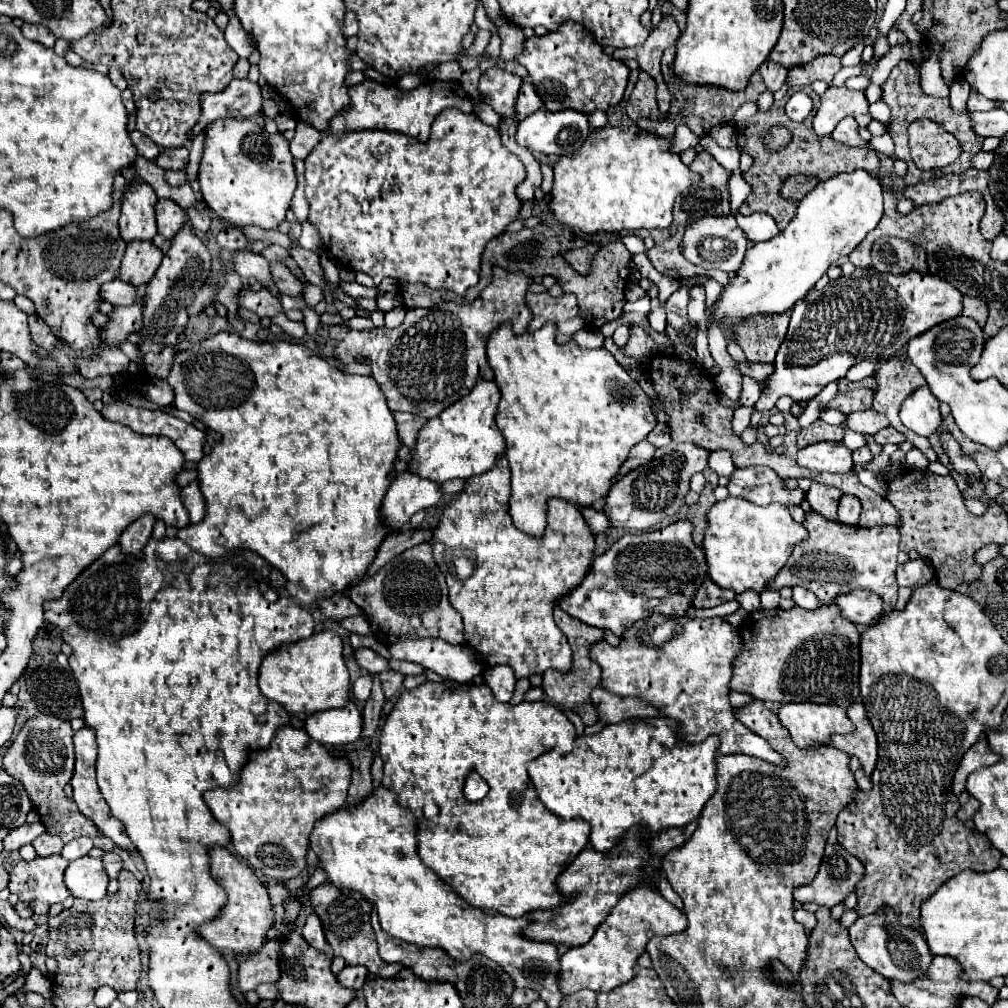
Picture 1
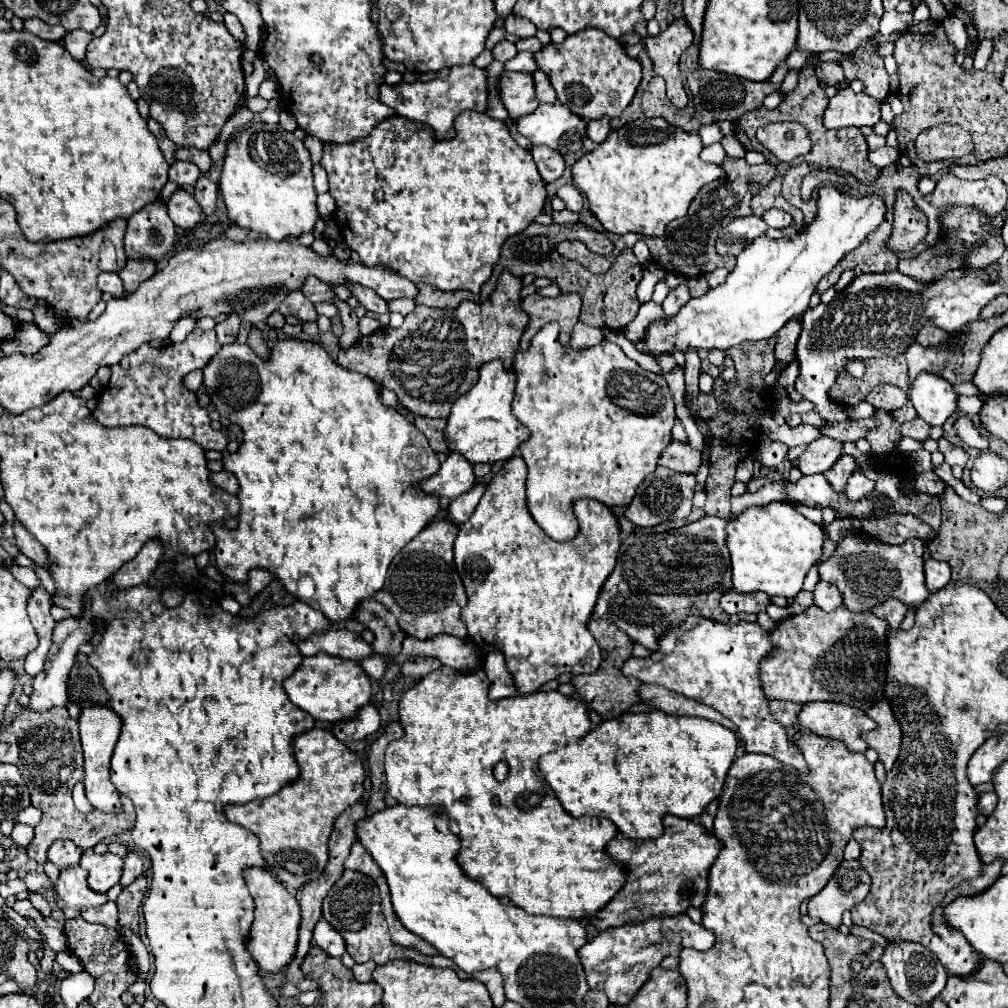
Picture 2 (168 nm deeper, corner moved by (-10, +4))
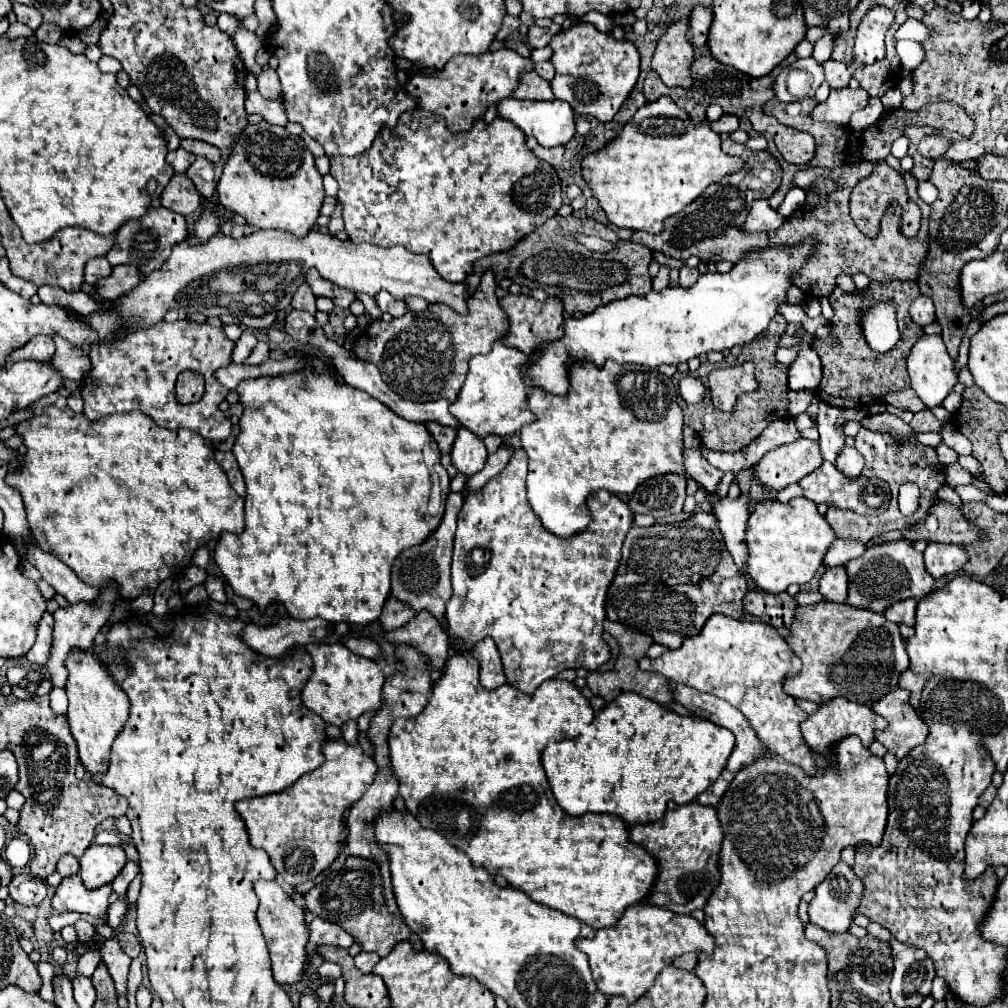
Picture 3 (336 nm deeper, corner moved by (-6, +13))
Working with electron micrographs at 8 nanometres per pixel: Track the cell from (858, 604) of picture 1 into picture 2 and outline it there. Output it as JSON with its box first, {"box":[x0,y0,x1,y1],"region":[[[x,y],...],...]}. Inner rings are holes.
{"box":[873,598,909,630],"region":[[[889,598],[885,604],[875,606],[875,608],[873,608],[873,614],[875,614],[877,618],[885,620],[885,622],[891,626],[891,630],[897,630],[899,624],[903,622],[907,610],[909,610],[909,606],[903,606],[903,602],[899,602],[899,600],[895,600],[895,598]]]}

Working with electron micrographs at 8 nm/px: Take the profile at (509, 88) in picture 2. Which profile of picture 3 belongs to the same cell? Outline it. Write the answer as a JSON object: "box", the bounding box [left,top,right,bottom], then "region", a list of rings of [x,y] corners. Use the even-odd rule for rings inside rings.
{"box":[513,71,553,101],"region":[[[527,71],[519,77],[519,85],[513,91],[513,97],[545,101],[545,99],[553,99],[553,91],[551,91],[551,85],[547,81],[543,81],[535,71]]]}

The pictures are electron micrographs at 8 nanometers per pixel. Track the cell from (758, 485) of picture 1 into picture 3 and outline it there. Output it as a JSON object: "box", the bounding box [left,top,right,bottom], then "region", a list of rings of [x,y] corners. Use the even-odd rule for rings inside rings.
{"box":[799,465,869,513],"region":[[[823,465],[799,481],[803,495],[813,503],[825,503],[839,509],[851,509],[857,513],[869,513],[869,507],[863,503],[863,489],[867,479],[857,477],[849,479],[835,469],[835,465]]]}

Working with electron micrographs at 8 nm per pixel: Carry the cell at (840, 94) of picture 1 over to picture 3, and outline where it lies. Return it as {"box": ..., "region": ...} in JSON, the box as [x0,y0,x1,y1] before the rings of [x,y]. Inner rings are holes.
{"box":[811,87,869,125],"region":[[[859,87],[859,89],[833,89],[827,97],[827,101],[819,103],[811,113],[815,121],[827,121],[835,125],[847,125],[849,117],[863,109],[869,103],[869,95]]]}

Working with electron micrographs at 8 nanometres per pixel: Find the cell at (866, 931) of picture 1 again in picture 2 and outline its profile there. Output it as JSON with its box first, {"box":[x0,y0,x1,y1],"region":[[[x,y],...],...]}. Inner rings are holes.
{"box":[883,942,947,1006],"region":[[[889,942],[883,954],[883,966],[887,970],[895,994],[915,1006],[929,1004],[947,982],[947,972],[943,970],[941,962],[925,946],[915,942]]]}

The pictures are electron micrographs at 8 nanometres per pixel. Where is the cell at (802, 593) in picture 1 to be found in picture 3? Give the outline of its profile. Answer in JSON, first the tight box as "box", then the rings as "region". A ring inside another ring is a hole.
{"box":[819,567,847,603],"region":[[[827,567],[819,579],[819,593],[827,601],[843,603],[847,599],[847,575],[843,567]]]}

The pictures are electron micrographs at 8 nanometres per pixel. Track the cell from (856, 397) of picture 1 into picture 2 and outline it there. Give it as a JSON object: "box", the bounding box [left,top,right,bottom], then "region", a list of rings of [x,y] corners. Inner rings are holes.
{"box":[867,386,907,410],"region":[[[877,386],[869,396],[867,402],[873,404],[875,408],[883,408],[883,410],[895,410],[895,408],[903,408],[907,404],[907,394],[897,388],[897,386]]]}

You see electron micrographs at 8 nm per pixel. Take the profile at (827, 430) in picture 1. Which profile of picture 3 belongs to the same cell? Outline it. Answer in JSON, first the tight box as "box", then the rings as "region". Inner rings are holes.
{"box":[861,413,915,439],"region":[[[875,413],[875,415],[869,415],[865,419],[861,419],[861,425],[865,429],[871,429],[871,431],[889,431],[893,437],[899,437],[899,439],[905,439],[905,437],[915,437],[913,429],[909,429],[907,423],[903,423],[899,417],[891,415],[891,413]]]}

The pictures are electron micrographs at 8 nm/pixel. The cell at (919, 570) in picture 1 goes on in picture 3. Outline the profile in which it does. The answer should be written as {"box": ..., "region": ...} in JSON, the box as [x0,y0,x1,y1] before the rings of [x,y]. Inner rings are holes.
{"box":[923,543,967,579],"region":[[[929,543],[923,555],[925,555],[925,567],[935,579],[957,573],[967,561],[965,549],[961,549],[959,545],[945,545],[945,543]]]}

